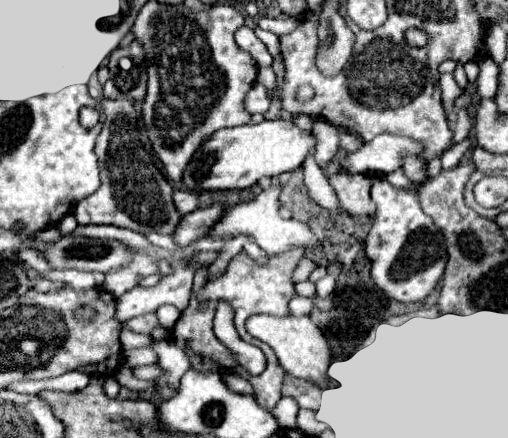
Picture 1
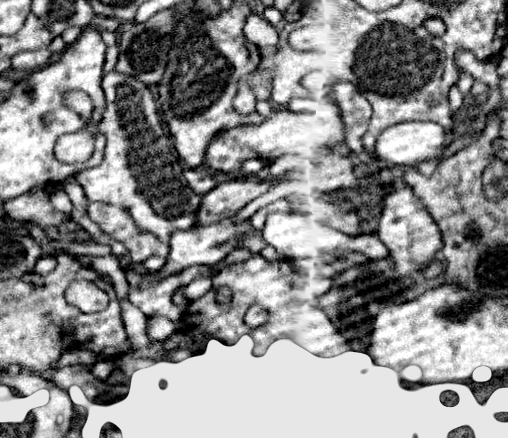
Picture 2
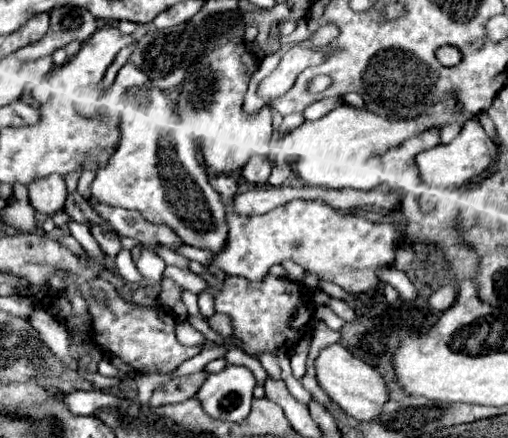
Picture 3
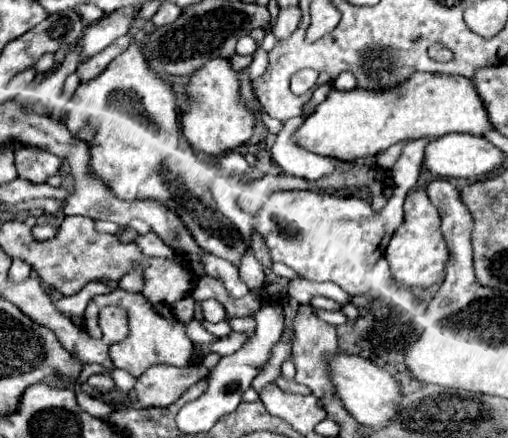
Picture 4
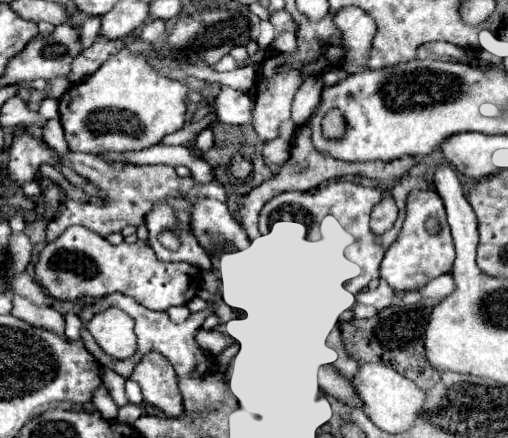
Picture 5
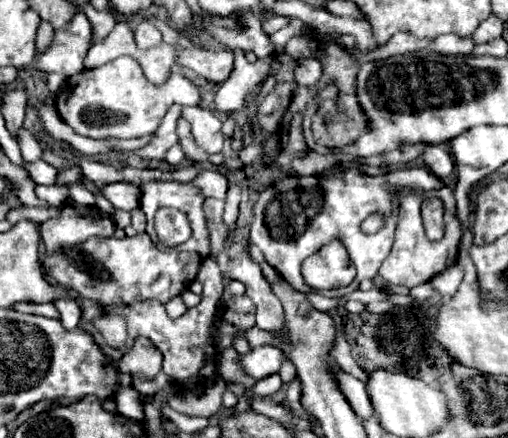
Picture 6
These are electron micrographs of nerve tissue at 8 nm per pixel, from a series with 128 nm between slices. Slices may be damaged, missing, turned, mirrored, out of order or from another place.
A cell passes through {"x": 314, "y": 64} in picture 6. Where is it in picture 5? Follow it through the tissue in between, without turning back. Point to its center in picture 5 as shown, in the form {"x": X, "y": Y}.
{"x": 309, "y": 95}

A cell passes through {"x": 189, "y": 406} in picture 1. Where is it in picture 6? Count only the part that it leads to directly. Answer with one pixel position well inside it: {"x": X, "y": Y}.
{"x": 262, "y": 362}

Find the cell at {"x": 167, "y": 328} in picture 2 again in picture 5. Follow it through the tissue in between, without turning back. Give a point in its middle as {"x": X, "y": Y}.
{"x": 213, "y": 342}

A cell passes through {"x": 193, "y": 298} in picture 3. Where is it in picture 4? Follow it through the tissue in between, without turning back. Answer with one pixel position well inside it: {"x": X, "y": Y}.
{"x": 222, "y": 330}

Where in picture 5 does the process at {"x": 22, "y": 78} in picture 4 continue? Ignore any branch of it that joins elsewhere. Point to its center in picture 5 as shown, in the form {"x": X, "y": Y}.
{"x": 15, "y": 113}

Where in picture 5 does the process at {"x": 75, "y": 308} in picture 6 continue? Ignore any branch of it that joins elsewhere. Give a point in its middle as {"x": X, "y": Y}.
{"x": 73, "y": 320}

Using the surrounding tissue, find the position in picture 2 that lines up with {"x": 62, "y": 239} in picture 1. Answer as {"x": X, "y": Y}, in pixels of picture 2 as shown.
{"x": 63, "y": 221}

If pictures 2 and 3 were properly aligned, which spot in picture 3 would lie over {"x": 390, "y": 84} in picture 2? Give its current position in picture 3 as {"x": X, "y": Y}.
{"x": 397, "y": 107}

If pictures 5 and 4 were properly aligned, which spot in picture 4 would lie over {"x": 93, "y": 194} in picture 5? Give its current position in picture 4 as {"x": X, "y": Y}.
{"x": 105, "y": 184}

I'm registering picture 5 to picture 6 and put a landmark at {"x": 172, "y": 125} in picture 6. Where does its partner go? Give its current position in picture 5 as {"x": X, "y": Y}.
{"x": 178, "y": 132}

